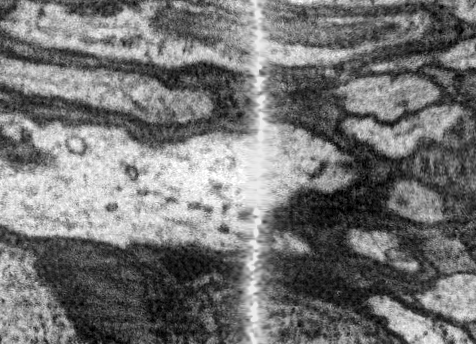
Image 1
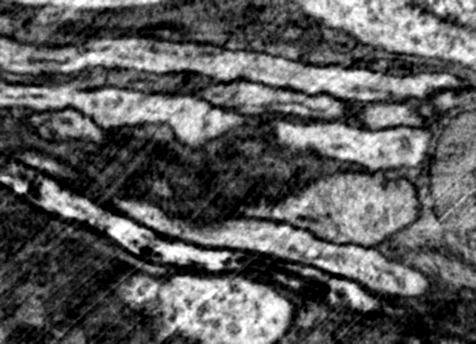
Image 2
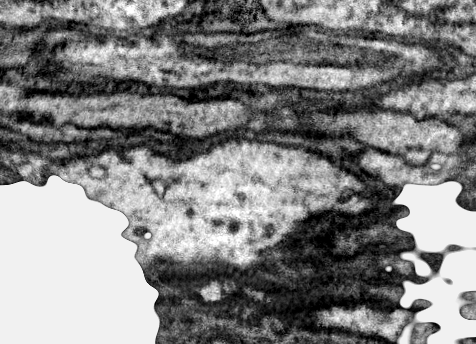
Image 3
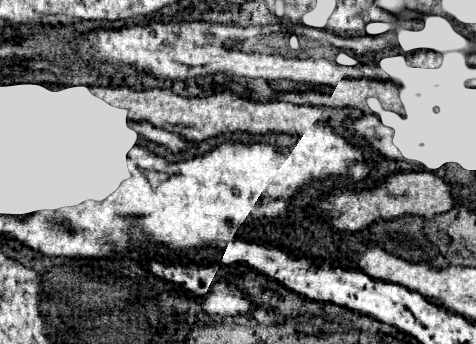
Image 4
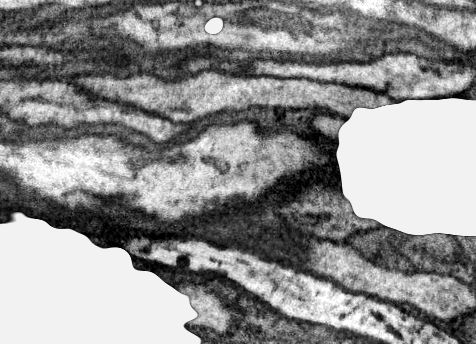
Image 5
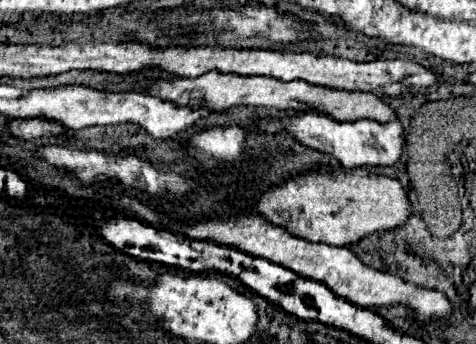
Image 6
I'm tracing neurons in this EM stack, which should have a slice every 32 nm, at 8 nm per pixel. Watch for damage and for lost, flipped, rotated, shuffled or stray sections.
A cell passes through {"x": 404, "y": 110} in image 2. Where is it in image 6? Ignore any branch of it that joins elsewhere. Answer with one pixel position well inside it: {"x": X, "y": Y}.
{"x": 219, "y": 92}

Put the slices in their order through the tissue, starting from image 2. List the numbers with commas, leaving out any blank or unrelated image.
2, 6, 5, 4, 3, 1

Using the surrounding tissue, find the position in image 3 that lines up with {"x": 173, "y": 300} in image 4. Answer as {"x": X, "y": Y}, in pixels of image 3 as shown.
{"x": 183, "y": 309}

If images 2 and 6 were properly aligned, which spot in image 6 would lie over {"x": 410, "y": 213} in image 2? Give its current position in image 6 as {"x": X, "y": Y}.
{"x": 394, "y": 212}

